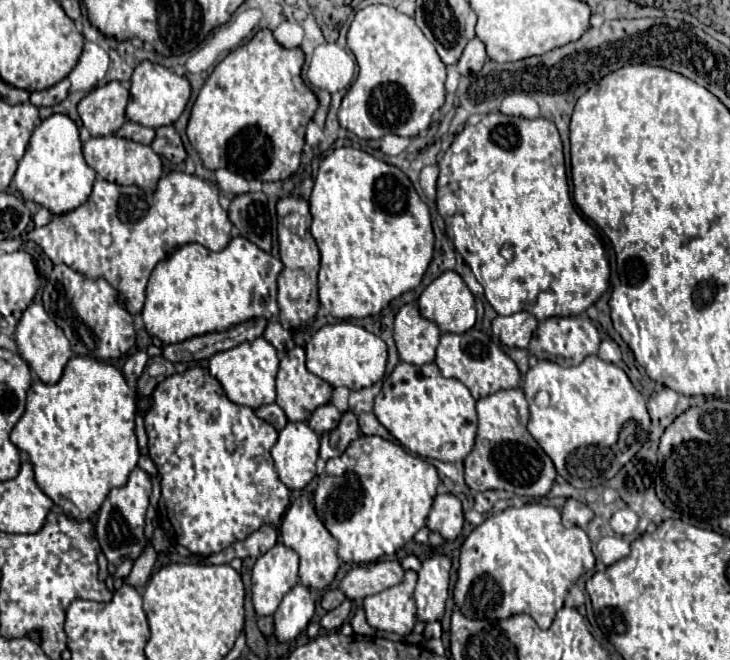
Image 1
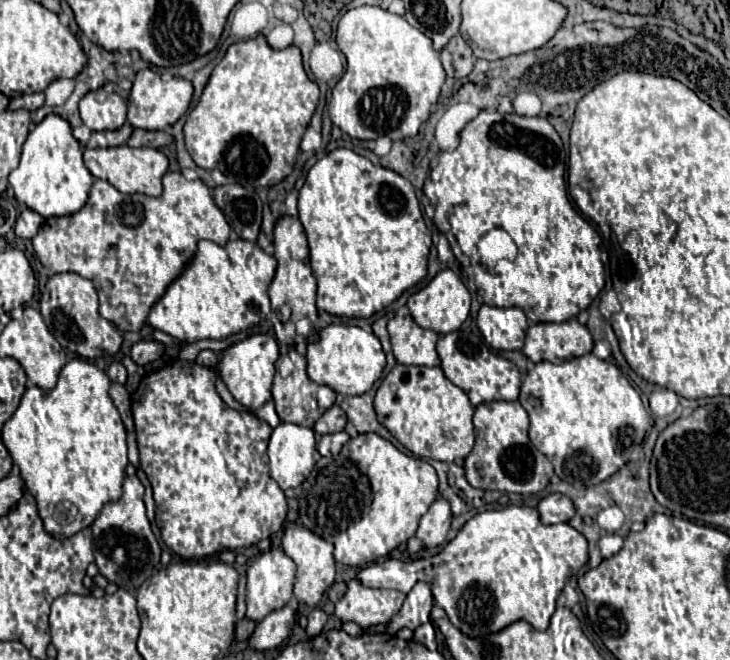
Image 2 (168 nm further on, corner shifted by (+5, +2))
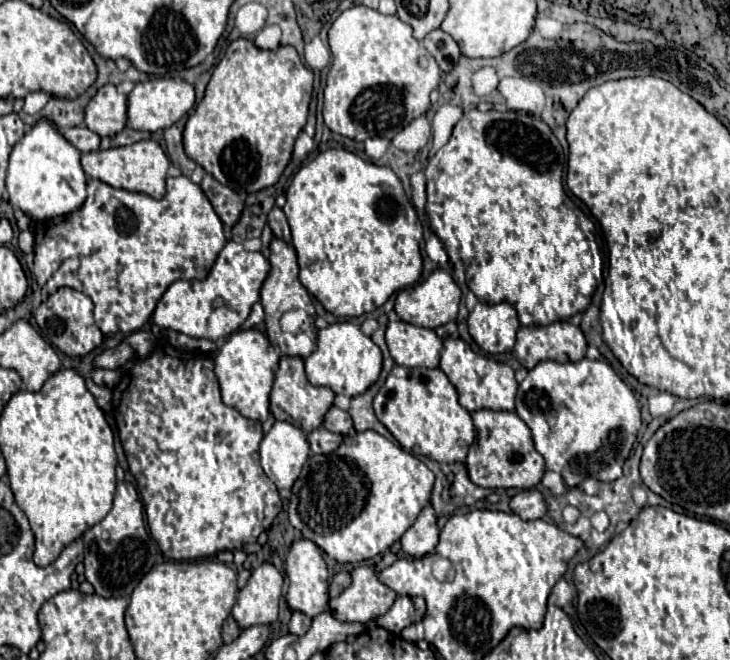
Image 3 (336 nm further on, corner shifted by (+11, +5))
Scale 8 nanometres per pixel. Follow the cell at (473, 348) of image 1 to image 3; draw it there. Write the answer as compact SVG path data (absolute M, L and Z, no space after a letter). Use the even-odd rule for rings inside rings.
M444 339L444 347L440 353L440 369L448 375L450 383L458 391L460 405L468 411L476 409L506 409L514 411L514 395L518 389L518 383L514 379L514 371L510 365L494 361L486 355L474 353L472 347L464 339Z

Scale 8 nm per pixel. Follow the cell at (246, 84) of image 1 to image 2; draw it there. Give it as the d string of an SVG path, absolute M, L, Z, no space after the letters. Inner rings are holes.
M262 34L250 40L240 40L228 48L222 62L214 68L198 106L188 114L184 126L186 150L200 168L216 168L230 182L238 182L242 186L252 184L256 188L274 186L292 174L302 134L306 132L316 106L318 84L306 76L302 56L296 46L274 50Z

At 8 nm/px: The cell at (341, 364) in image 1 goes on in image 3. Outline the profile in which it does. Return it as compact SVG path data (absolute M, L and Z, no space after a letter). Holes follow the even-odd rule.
M342 321L318 331L316 351L312 351L304 359L304 363L306 363L306 377L312 385L324 385L338 395L356 397L378 379L382 369L382 353L378 345L374 345L372 339L360 331L358 325Z

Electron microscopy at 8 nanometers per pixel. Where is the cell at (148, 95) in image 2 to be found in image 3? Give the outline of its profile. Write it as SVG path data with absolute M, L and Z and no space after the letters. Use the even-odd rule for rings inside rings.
M150 79L136 83L128 95L128 125L140 131L158 131L174 125L182 115L186 115L194 105L194 87L186 81L176 79Z

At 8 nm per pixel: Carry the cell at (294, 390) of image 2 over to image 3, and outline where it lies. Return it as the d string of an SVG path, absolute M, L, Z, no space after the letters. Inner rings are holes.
M280 357L280 365L274 377L274 387L270 393L270 411L278 421L288 421L296 427L300 427L304 433L310 433L318 429L324 421L324 413L332 407L334 391L328 387L314 387L308 383L304 375L304 361L302 357Z

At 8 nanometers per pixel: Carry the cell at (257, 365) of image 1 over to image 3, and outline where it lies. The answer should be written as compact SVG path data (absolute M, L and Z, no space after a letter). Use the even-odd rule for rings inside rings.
M238 331L230 335L220 347L214 357L216 377L220 383L222 401L228 407L238 409L244 417L254 421L264 421L268 417L268 395L274 381L274 367L278 367L278 353L270 345L268 337L258 331Z

